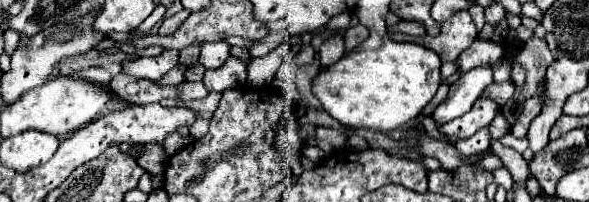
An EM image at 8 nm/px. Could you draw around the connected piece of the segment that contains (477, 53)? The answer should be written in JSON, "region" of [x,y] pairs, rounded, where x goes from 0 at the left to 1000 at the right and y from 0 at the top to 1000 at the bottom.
{"region":[[[808,193],[805,223],[798,243],[791,243],[774,322],[781,351],[798,351],[812,322],[839,322],[842,302],[849,302],[856,282],[856,243],[849,213],[839,213],[839,203],[818,203],[818,193]]]}

